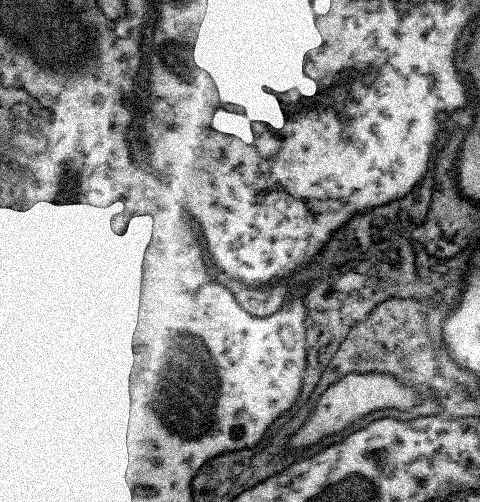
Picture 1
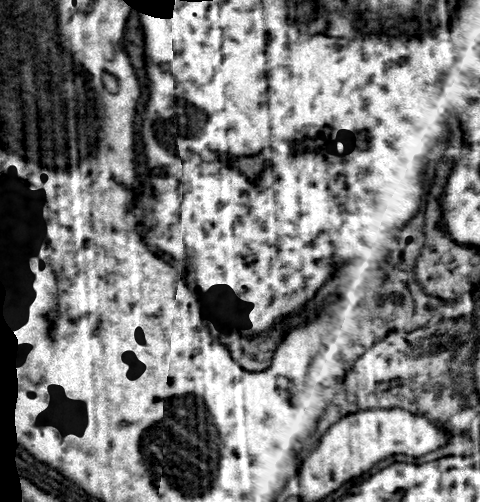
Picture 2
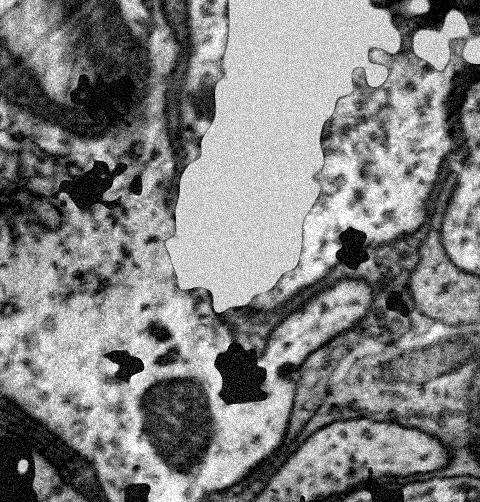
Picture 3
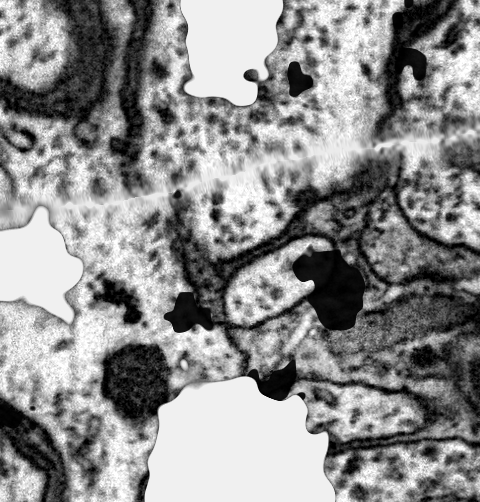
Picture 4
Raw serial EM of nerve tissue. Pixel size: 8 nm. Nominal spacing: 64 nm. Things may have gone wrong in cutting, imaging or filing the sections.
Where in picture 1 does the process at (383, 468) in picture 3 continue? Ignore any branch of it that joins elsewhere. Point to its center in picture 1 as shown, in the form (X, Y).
(350, 399)

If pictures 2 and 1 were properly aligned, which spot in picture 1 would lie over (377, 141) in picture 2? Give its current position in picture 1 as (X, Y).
(389, 87)

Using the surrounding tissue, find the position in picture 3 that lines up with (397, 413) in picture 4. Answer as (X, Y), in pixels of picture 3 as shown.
(437, 451)

